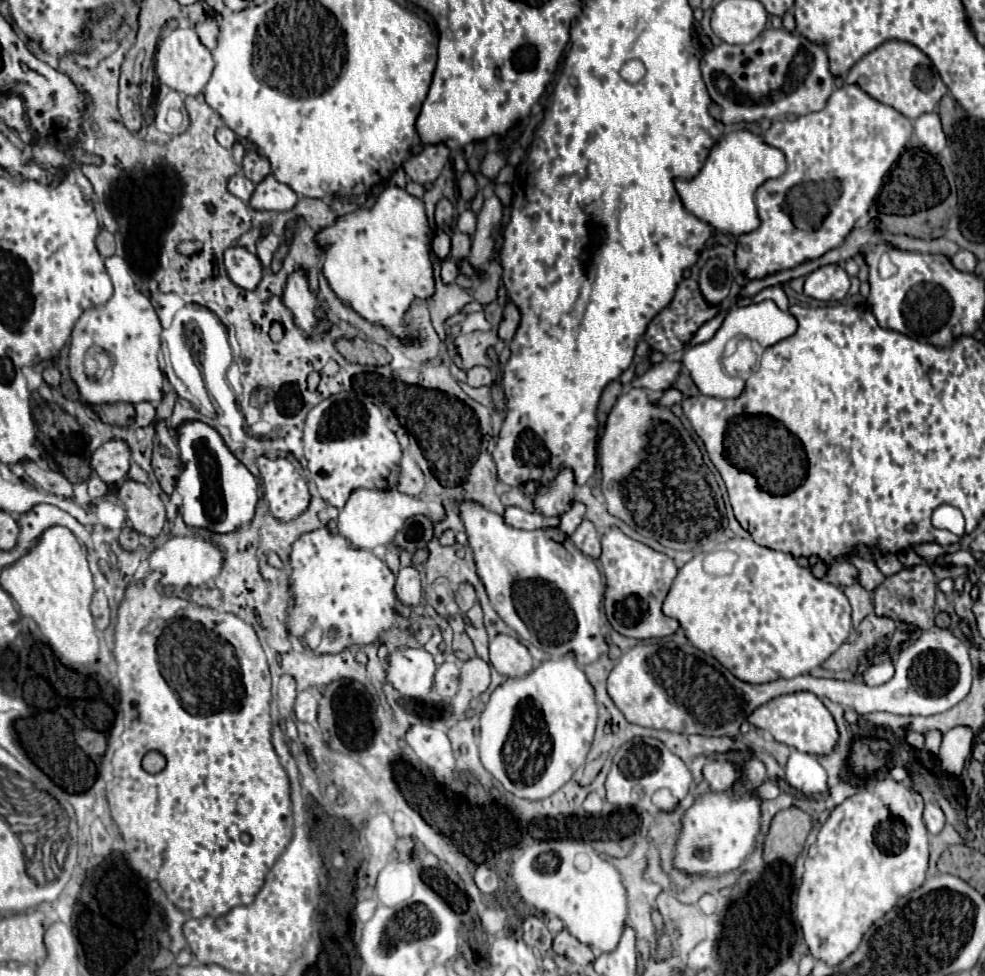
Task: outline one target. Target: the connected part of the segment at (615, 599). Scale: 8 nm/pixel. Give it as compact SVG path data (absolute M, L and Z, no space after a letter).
M611 527L601 537L603 553L599 557L603 573L607 579L605 589L605 615L613 629L631 639L653 639L669 637L679 631L679 621L665 617L661 611L663 599L671 589L671 583L677 575L675 561L665 553L651 549L645 543L639 543L627 537L619 527Z

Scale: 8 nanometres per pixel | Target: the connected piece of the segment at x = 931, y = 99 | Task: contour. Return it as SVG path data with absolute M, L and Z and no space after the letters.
M887 41L865 57L861 57L851 67L847 83L859 85L867 95L877 99L879 103L893 107L909 119L917 119L923 113L931 113L941 101L943 93L947 93L947 87L943 89L943 81L939 79L937 71L933 71L929 57L915 45L903 41Z

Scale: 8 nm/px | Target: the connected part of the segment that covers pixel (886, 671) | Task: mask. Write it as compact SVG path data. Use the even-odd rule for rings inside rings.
M885 659L885 661L879 661L879 663L867 665L867 669L863 673L855 673L855 675L867 685L883 685L893 677L893 673L895 673L893 659Z

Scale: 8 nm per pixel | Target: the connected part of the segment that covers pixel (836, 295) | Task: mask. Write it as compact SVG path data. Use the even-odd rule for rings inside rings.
M825 265L805 277L805 295L819 301L841 301L849 293L849 275L839 265Z

